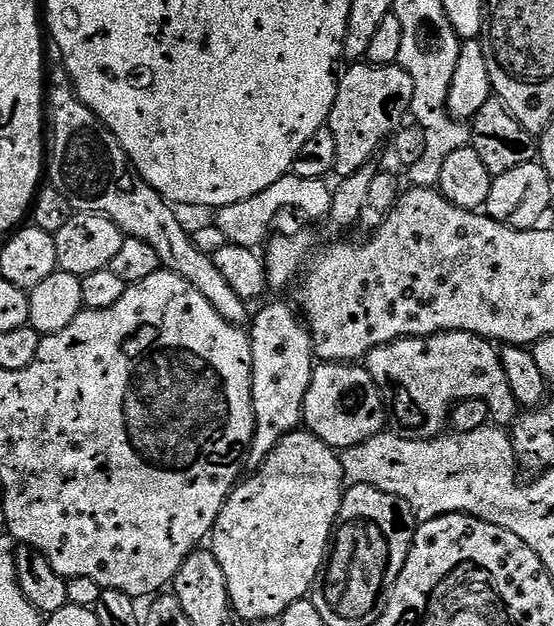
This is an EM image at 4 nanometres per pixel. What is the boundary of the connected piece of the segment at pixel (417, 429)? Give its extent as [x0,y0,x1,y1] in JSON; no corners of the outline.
[365,331,521,439]

